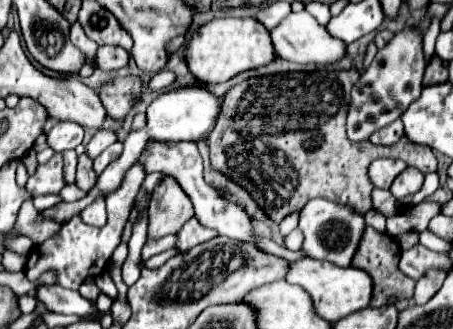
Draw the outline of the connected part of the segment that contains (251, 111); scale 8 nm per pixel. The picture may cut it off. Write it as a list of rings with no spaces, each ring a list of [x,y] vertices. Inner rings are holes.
[[[320,70],[320,72],[290,72],[278,76],[250,78],[234,86],[222,104],[218,124],[210,132],[206,144],[210,150],[212,170],[222,172],[238,186],[242,186],[254,202],[266,212],[270,220],[280,224],[286,216],[298,212],[310,198],[326,198],[336,204],[348,204],[356,214],[372,210],[372,182],[366,170],[376,158],[398,158],[408,166],[416,166],[420,172],[436,172],[436,156],[430,148],[412,144],[402,138],[392,146],[376,146],[372,142],[350,144],[346,140],[346,114],[350,104],[350,90],[358,80],[356,70]]]

